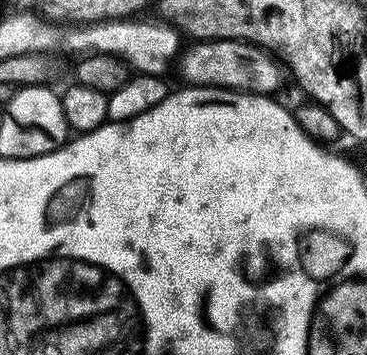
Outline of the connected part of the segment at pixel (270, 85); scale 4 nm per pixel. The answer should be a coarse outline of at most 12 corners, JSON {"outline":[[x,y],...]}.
{"outline":[[248,41],[184,50],[193,87],[276,94],[282,66]]}

